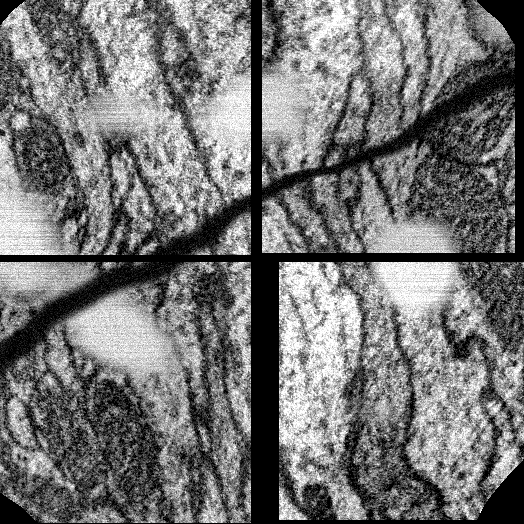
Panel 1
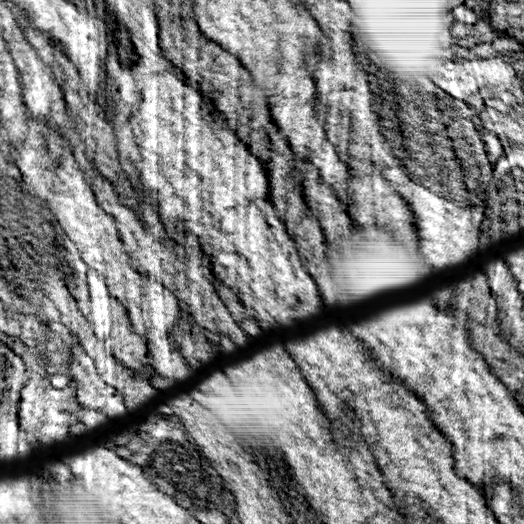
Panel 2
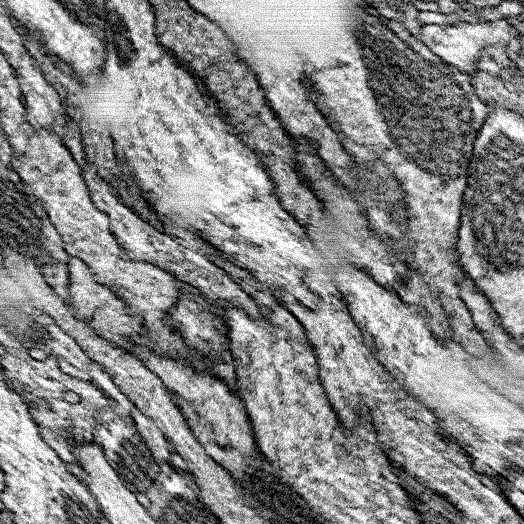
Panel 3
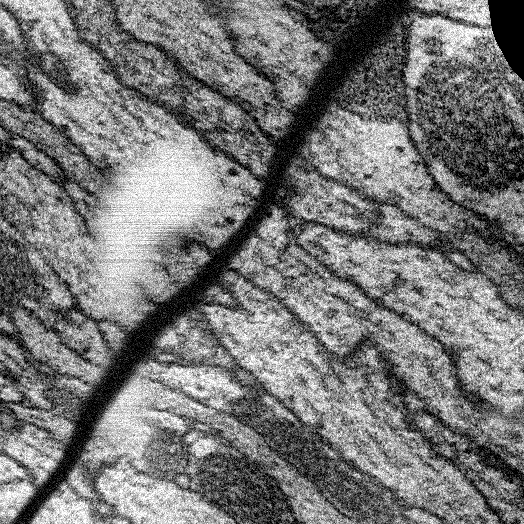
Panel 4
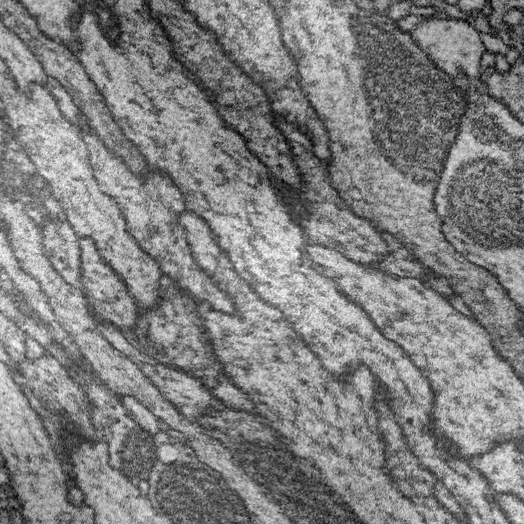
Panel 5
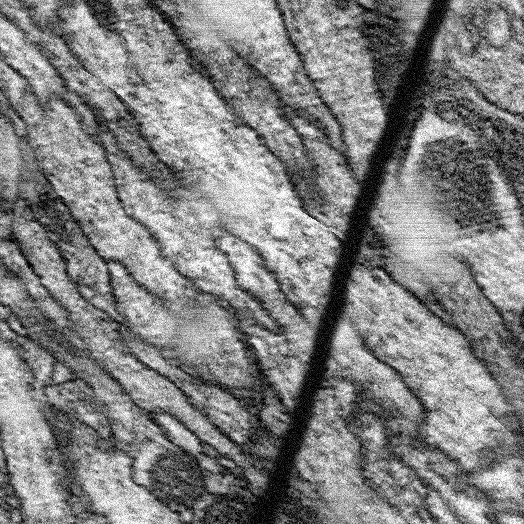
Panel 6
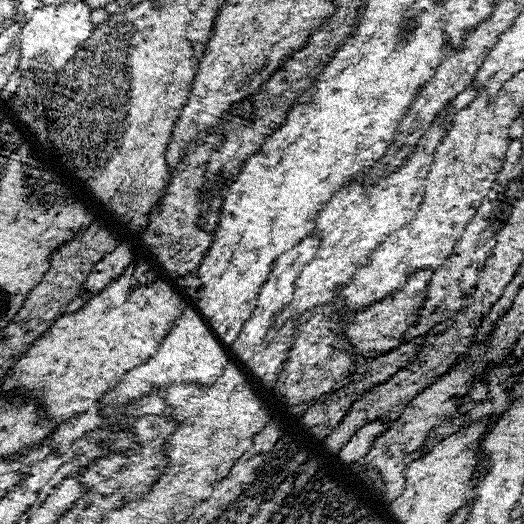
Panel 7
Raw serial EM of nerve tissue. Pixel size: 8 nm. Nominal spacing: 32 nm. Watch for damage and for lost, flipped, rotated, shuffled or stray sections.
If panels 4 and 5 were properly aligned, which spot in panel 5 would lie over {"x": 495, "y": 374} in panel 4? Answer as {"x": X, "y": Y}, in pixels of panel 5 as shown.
{"x": 468, "y": 419}

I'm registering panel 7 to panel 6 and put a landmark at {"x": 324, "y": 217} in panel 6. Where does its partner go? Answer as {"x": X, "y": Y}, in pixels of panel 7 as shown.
{"x": 193, "y": 251}

